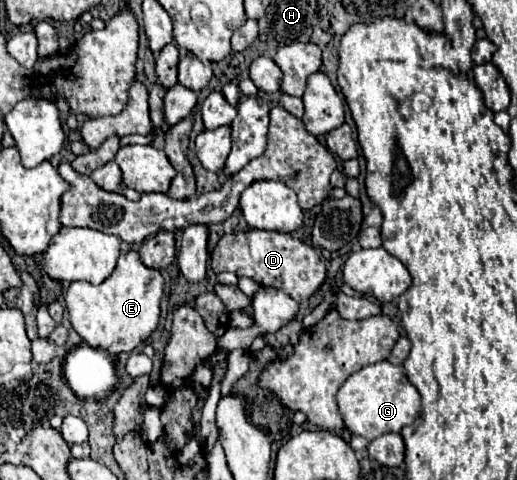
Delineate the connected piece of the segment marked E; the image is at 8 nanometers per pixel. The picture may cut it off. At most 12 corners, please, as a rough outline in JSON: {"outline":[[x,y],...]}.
{"outline":[[120,254],[112,276],[72,282],[80,338],[132,352],[158,326],[162,274]]}

